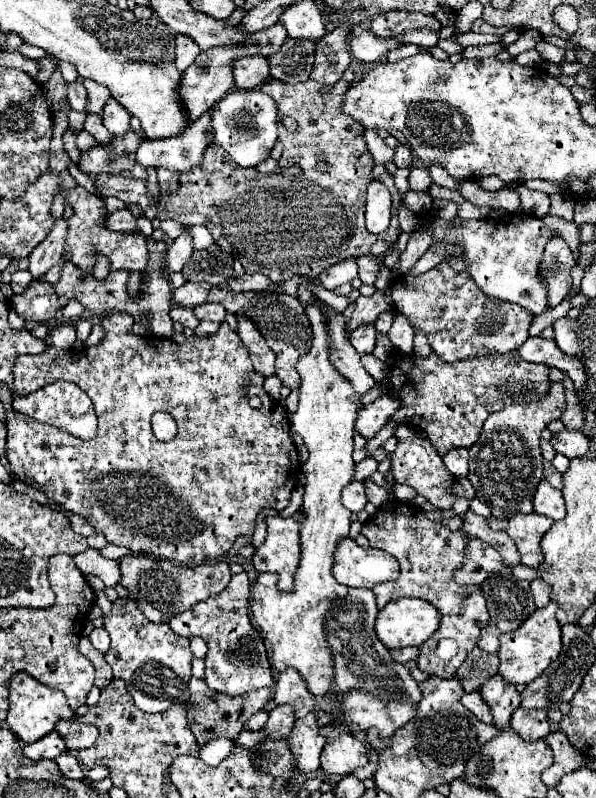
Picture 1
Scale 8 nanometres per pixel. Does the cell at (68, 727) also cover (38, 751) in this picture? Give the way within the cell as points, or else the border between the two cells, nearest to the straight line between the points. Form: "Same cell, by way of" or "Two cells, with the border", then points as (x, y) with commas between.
Two cells, with the border (55, 729), (63, 737), (63, 740), (65, 740), (65, 746), (67, 750)

